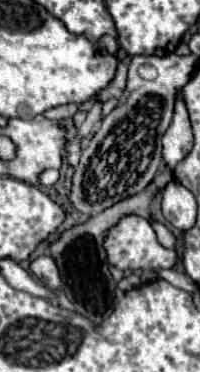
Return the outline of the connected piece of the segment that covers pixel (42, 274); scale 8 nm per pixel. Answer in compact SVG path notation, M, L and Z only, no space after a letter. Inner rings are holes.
M49 256L35 258L31 262L31 272L37 278L41 278L49 288L59 288L61 286L61 276L59 276L59 270L57 270L57 264Z

